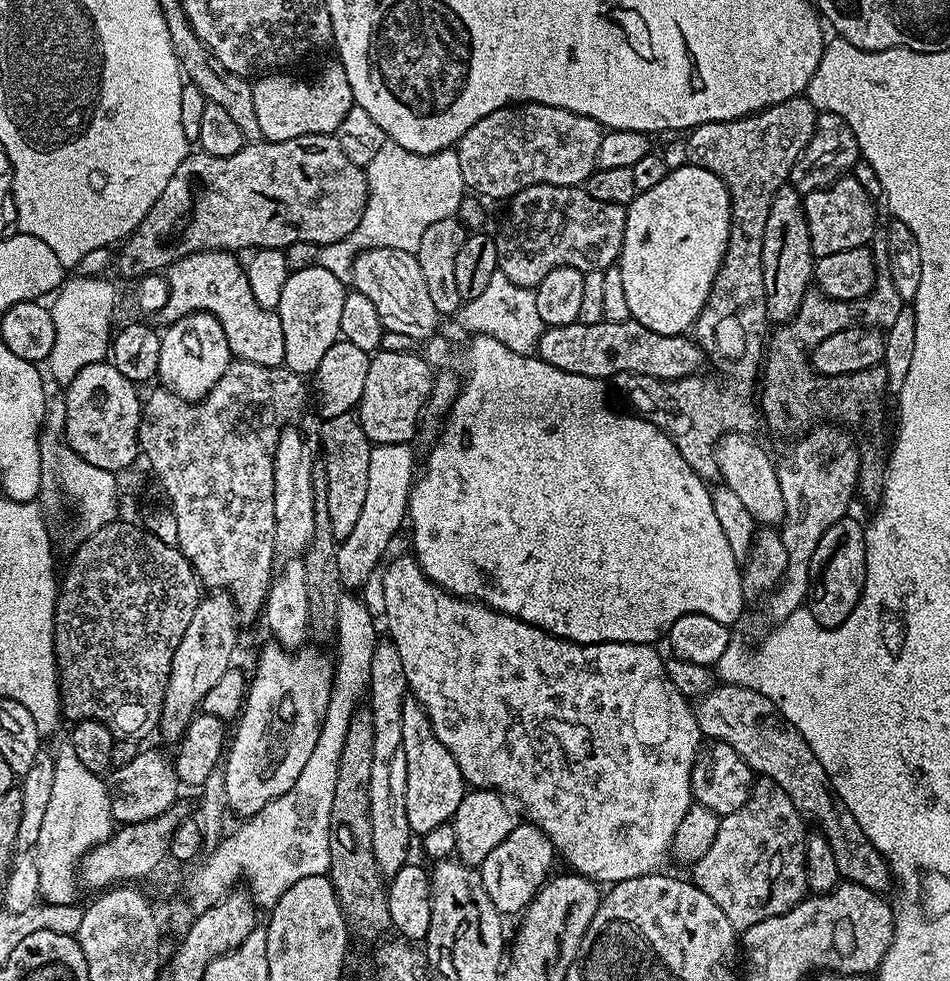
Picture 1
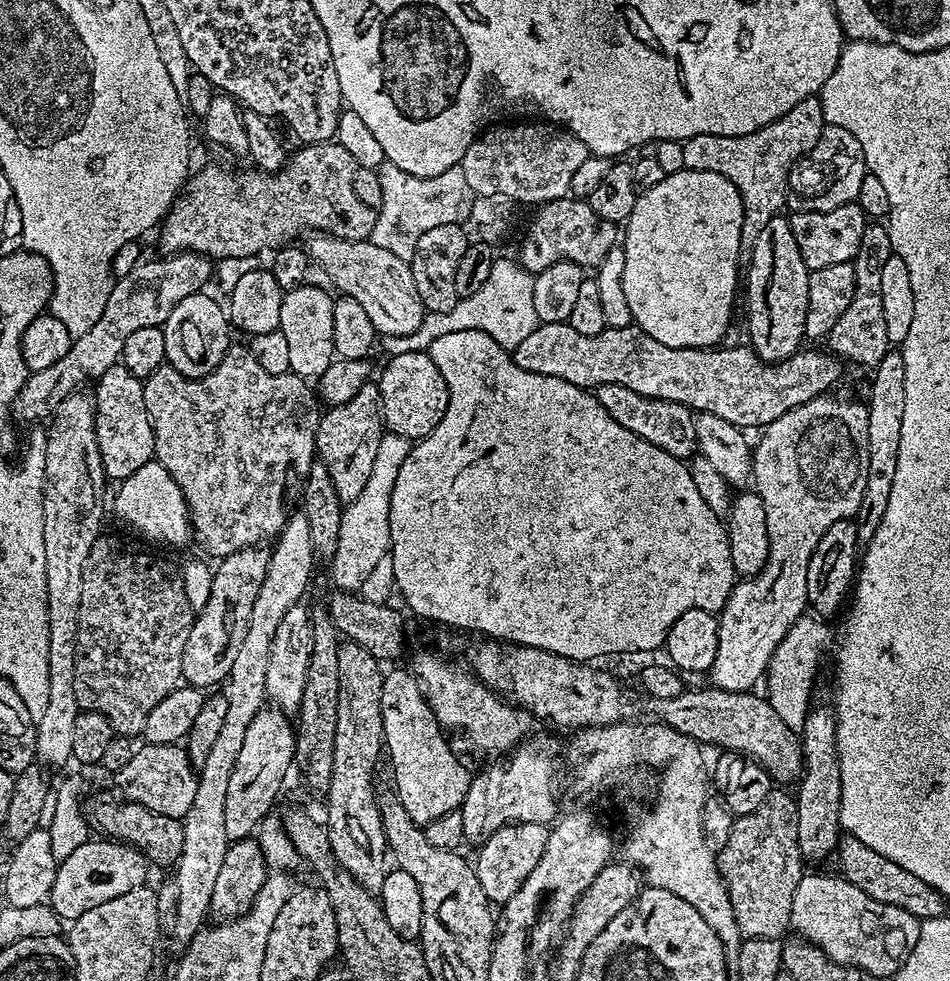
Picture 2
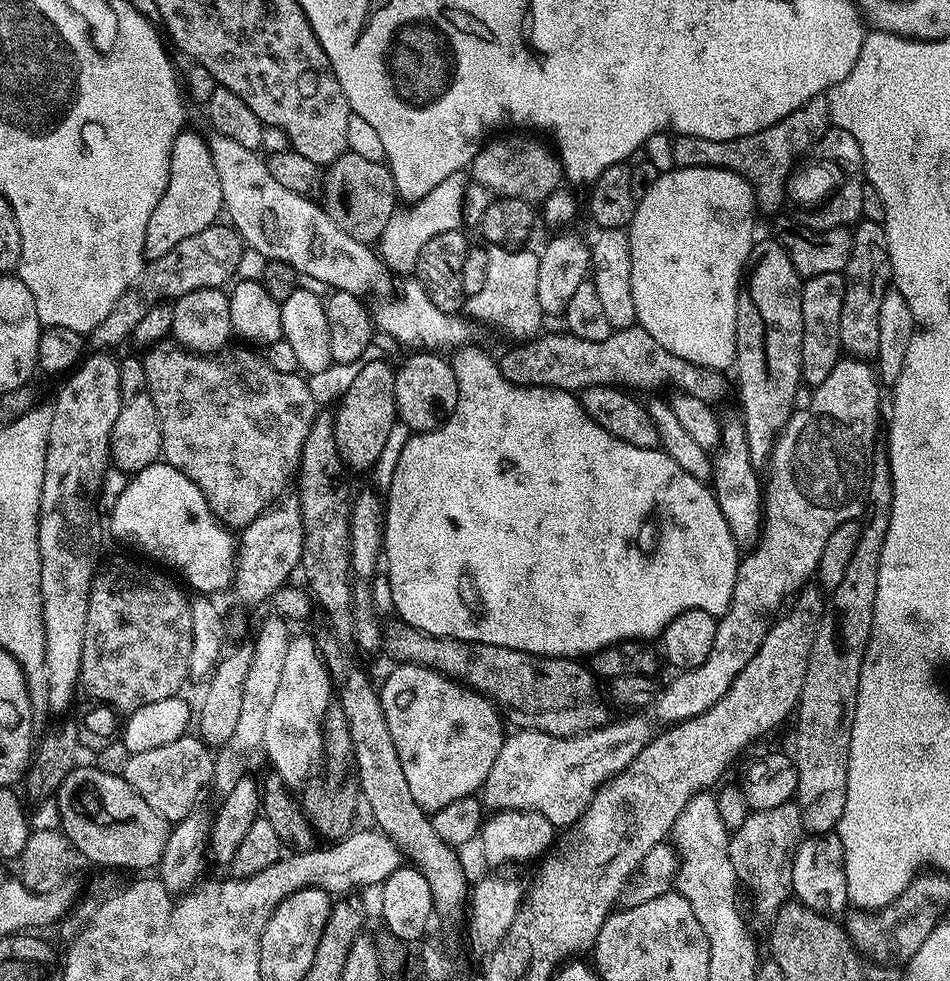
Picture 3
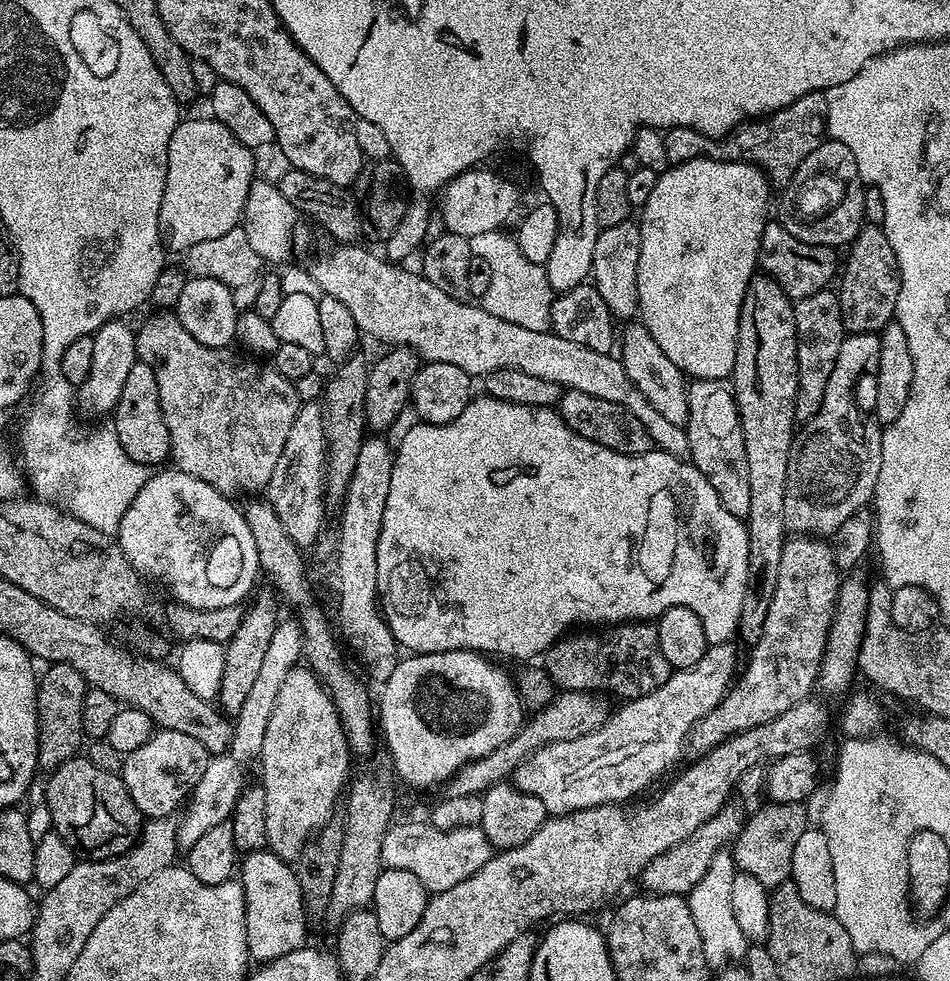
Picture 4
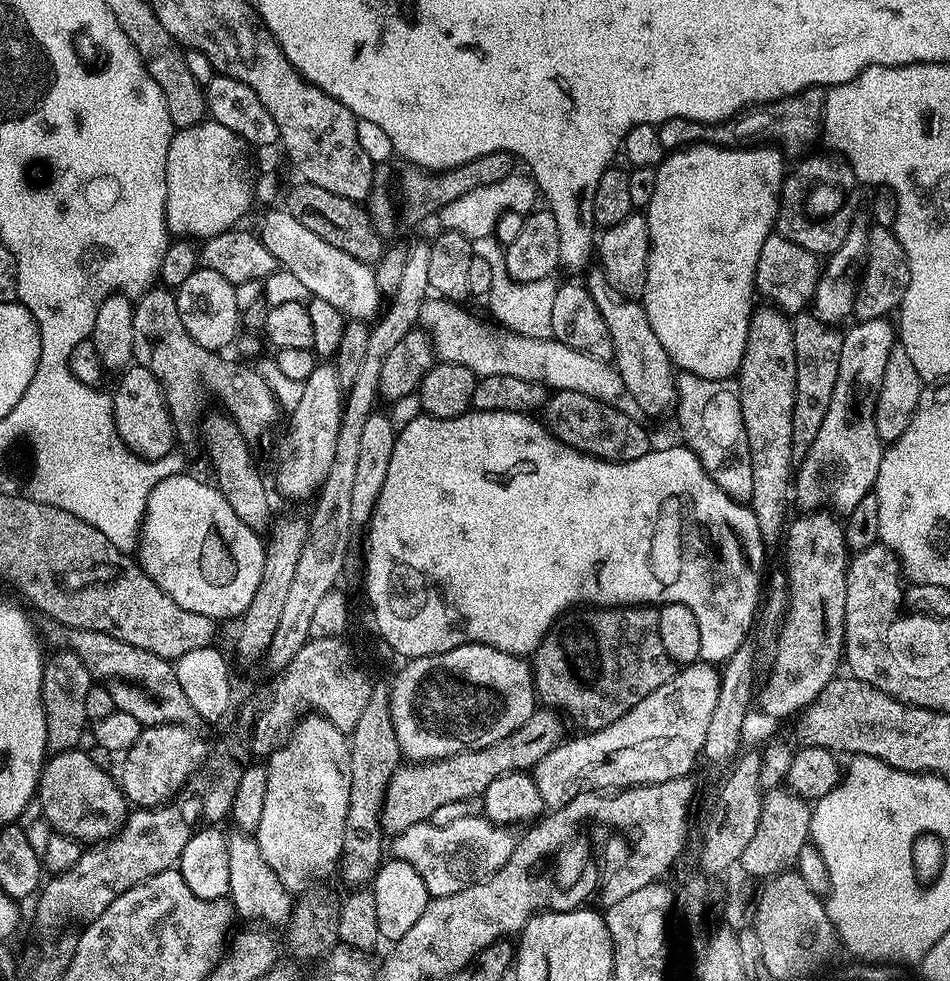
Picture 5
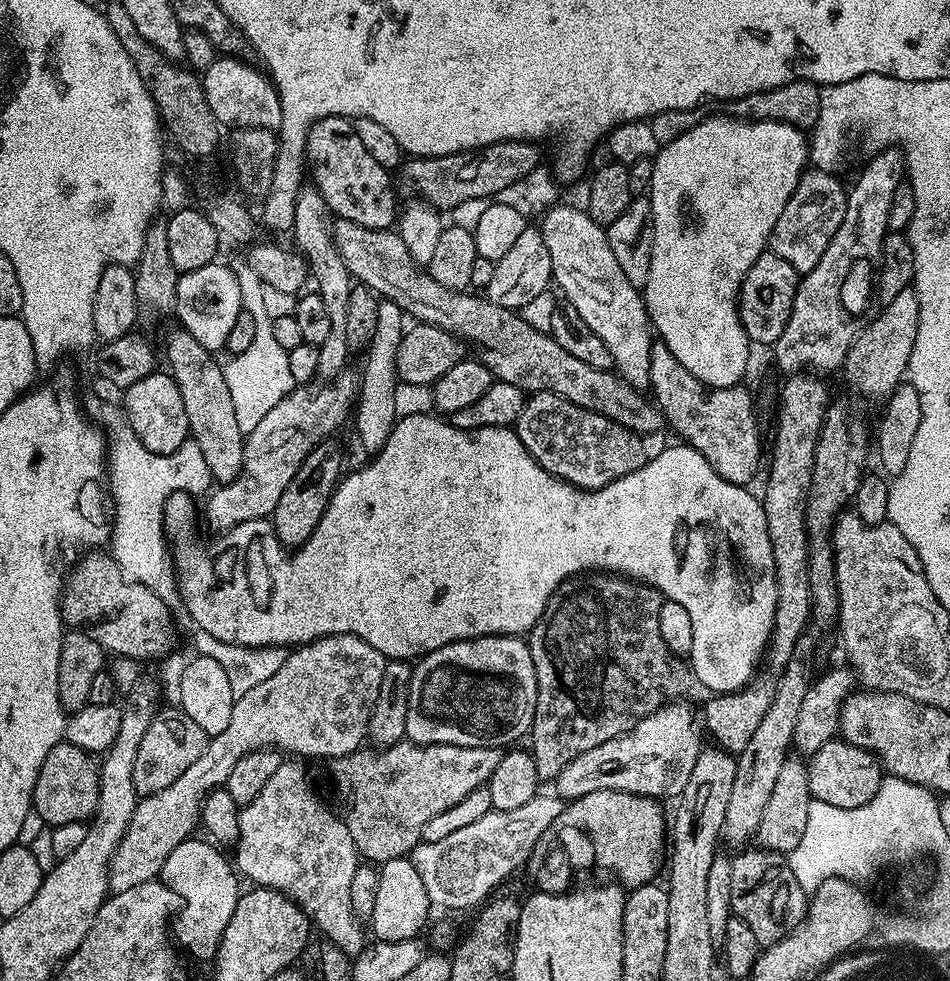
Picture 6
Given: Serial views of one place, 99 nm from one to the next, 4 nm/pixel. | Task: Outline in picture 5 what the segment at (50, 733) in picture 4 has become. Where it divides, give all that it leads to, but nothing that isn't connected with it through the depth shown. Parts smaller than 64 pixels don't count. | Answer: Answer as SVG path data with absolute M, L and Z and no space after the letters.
M71 650L56 652L44 661L42 674L42 702L46 714L46 742L48 752L71 752L81 747L80 739L84 736L84 727L89 727L86 718L86 694L93 686L90 670L86 670L86 662L78 658Z

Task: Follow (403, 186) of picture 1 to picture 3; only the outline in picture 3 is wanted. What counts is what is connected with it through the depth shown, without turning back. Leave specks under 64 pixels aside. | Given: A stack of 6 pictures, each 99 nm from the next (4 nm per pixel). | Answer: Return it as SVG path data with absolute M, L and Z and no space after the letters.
M455 172L450 178L438 182L438 186L434 186L434 190L430 190L430 194L426 194L426 198L405 207L408 208L405 212L404 209L397 210L390 218L390 222L386 222L386 230L382 230L378 241L378 255L391 271L393 268L396 272L408 272L404 274L415 273L418 254L422 254L422 246L426 246L426 242L430 242L430 238L434 238L437 234L457 231L464 224L463 198L466 189L464 178L466 180L464 172Z

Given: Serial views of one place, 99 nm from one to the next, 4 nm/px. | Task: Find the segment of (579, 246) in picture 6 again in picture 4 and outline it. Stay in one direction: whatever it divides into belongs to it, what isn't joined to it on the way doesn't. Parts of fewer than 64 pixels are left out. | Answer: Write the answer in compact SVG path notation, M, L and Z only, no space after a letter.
M632 322L625 328L628 329L625 332L623 329L618 340L618 359L623 362L626 374L632 379L632 384L638 390L642 390L642 394L650 404L657 407L670 422L681 426L687 425L689 381L683 370L674 366L674 362L670 362L666 354L662 354L662 346L654 342L650 330L646 330L643 323Z

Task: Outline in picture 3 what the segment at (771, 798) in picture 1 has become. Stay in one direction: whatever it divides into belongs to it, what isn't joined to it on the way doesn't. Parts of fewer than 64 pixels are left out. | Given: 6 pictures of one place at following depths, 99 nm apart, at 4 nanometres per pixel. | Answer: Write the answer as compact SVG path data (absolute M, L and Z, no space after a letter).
M789 802L774 806L774 810L749 811L745 821L731 833L728 841L730 862L734 862L734 874L743 891L745 888L752 895L752 904L758 915L771 918L783 904L789 903L793 895L791 864L803 832L800 807Z

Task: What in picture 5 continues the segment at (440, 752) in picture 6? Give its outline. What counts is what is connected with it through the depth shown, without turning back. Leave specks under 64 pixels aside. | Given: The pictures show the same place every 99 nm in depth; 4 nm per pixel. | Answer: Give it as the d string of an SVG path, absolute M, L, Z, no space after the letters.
M537 710L533 712L530 718L526 718L526 722L522 722L522 726L518 726L518 730L514 730L514 734L506 734L506 738L494 742L490 746L486 746L482 750L470 750L469 752L459 752L453 756L447 756L441 760L426 760L423 762L404 762L397 768L396 773L390 778L388 788L384 791L384 800L380 806L380 827L385 833L395 834L397 832L405 832L410 830L410 826L415 824L422 824L431 821L434 810L439 810L441 806L446 806L449 802L458 802L466 798L474 798L475 796L483 797L486 786L490 786L490 782L494 782L494 778L502 778L502 774L510 774L511 772L528 772L535 769L538 762L542 762L542 758L546 758L546 754L550 754L550 750L554 750L557 744L561 741L560 736L560 719L553 711L550 710Z

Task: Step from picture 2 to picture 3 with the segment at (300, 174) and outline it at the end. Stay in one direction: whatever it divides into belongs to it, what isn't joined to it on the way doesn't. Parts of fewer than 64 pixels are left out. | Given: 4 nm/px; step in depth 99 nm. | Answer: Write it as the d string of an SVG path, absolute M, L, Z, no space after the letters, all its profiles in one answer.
M349 151L338 157L333 164L327 165L322 196L328 199L326 211L333 222L346 230L350 238L369 246L379 241L382 230L386 230L386 222L390 222L398 210L394 178L387 163L370 162L368 158Z

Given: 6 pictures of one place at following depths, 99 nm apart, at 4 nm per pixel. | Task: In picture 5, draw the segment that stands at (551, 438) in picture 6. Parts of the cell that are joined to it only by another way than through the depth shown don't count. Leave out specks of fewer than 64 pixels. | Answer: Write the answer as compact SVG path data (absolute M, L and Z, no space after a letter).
M553 391L547 397L542 409L542 420L548 432L560 443L564 444L565 447L572 448L574 451L583 453L586 456L595 457L598 460L609 460L613 464L625 464L634 458L642 458L650 451L648 432L643 428L643 423L640 420L630 418L626 414L622 414L622 410L618 410L601 400L590 398L586 394Z

